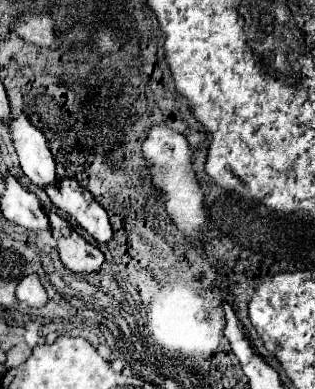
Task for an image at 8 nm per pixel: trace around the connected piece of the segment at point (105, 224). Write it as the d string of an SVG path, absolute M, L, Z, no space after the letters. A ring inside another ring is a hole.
M63 178L61 186L51 186L45 190L51 202L75 218L75 222L87 230L97 242L107 244L113 236L109 216L105 208L91 196L89 190L81 188L75 180Z

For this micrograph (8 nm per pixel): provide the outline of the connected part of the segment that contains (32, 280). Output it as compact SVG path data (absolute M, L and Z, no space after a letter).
M29 274L19 282L17 298L19 298L21 306L27 306L27 308L43 308L49 300L37 274Z

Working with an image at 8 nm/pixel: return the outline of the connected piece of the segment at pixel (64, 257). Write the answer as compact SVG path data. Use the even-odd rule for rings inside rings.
M47 212L51 220L51 234L59 242L59 258L71 272L85 276L85 274L99 274L105 264L105 256L97 246L85 242L75 230L71 230L69 222L59 218L55 212Z

